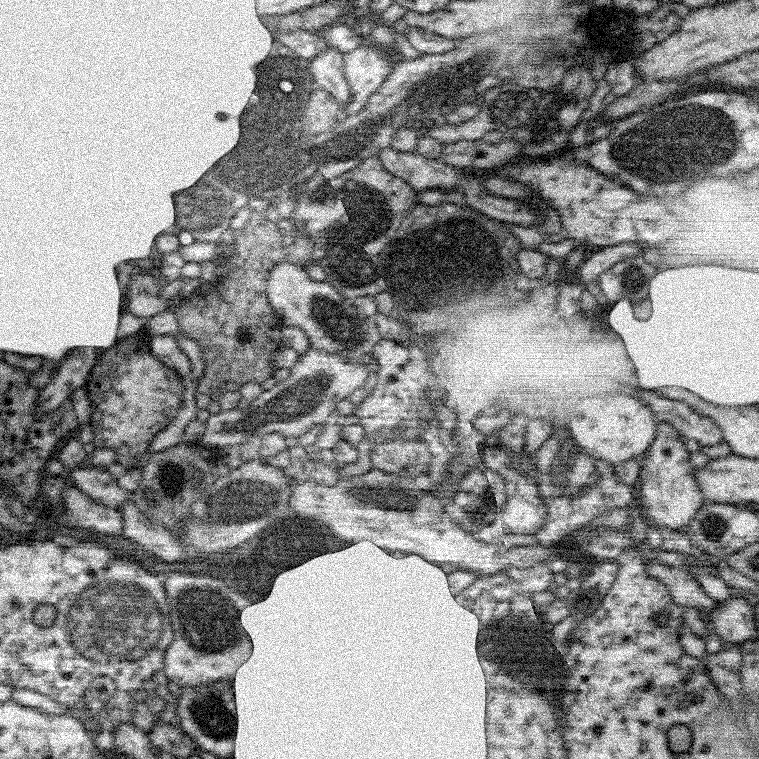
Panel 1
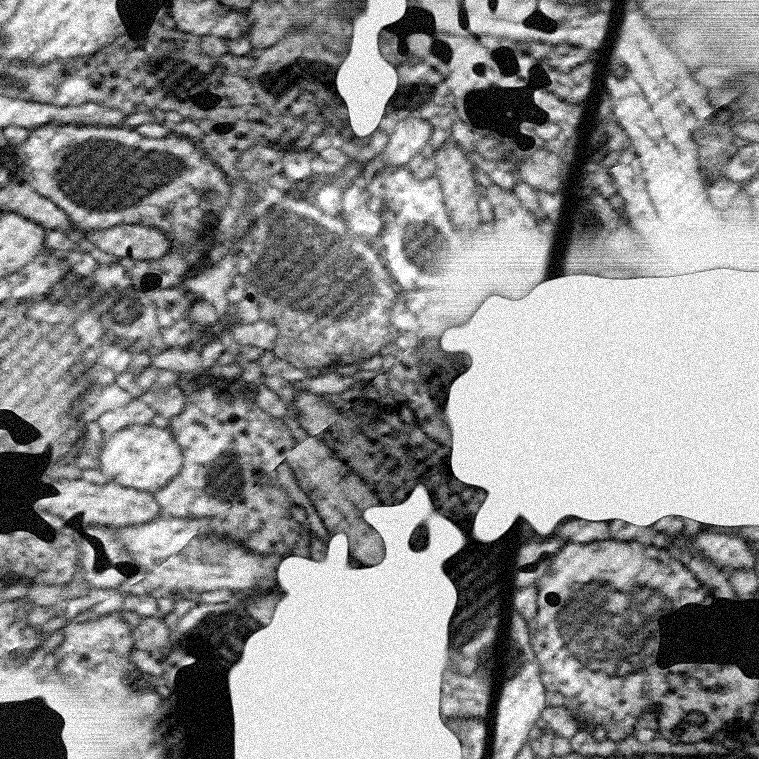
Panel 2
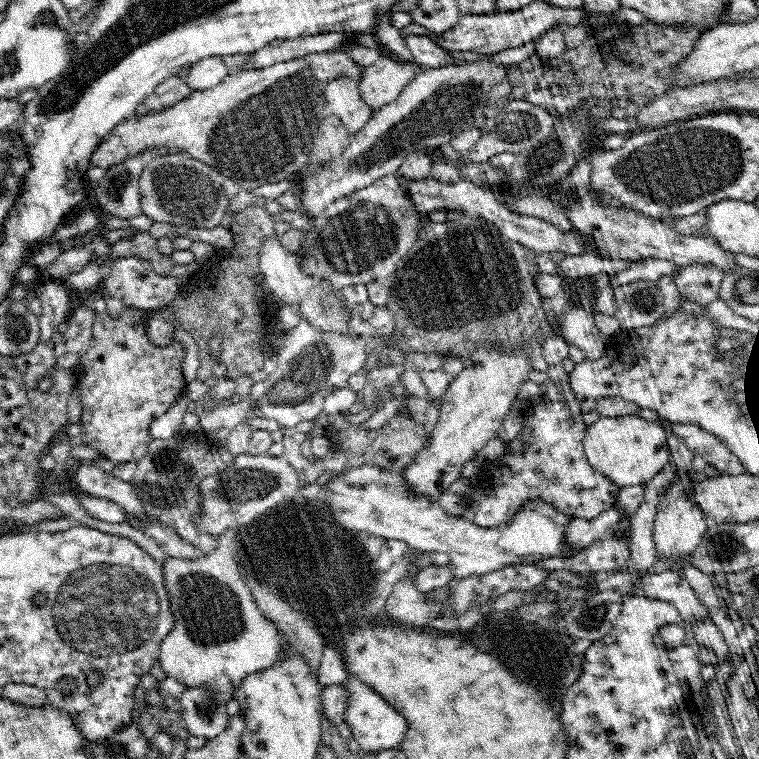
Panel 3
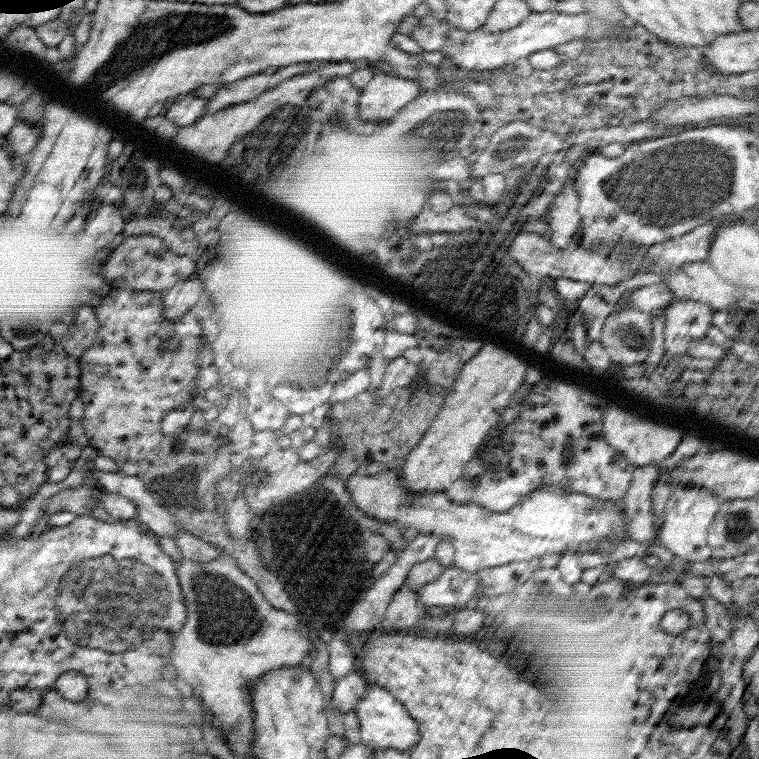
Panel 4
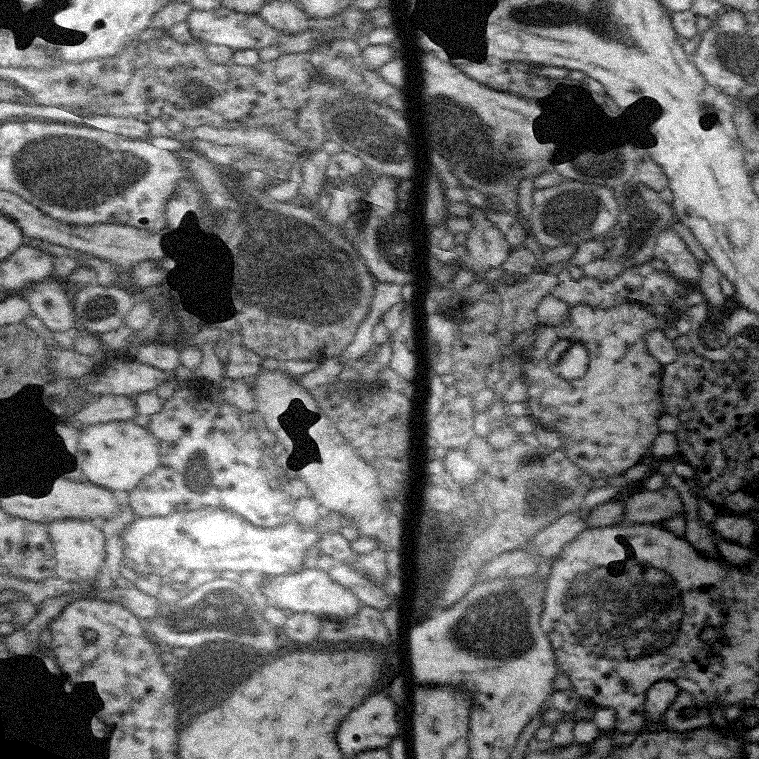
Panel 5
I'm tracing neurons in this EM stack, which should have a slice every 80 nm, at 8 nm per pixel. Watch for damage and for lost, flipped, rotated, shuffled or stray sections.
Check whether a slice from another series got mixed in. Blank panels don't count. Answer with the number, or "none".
none

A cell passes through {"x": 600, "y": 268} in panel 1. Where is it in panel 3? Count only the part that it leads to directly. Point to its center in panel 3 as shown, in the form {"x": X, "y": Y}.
{"x": 648, "y": 270}

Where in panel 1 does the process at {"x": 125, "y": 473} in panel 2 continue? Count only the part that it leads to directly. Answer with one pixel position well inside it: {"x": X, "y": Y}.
{"x": 614, "y": 429}

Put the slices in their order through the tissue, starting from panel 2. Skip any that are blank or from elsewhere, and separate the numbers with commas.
2, 5, 4, 3, 1

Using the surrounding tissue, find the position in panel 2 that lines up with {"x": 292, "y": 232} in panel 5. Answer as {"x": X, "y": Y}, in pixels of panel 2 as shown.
{"x": 316, "y": 232}

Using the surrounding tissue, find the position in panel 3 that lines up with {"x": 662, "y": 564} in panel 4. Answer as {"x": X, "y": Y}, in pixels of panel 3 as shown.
{"x": 652, "y": 584}

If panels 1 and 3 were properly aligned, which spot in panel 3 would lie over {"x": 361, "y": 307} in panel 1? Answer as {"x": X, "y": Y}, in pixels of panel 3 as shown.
{"x": 352, "y": 292}

